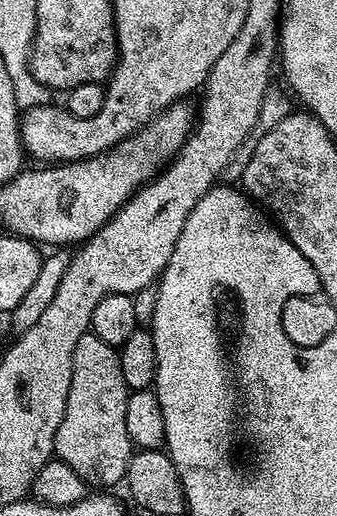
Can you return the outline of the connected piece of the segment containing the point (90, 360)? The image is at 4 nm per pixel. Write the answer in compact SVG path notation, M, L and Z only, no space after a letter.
M88 333L77 341L73 361L71 362L71 388L65 405L65 413L61 425L55 434L54 454L62 463L69 465L73 473L77 473L84 484L95 489L111 489L114 483L122 484L127 477L127 466L133 454L133 444L125 425L125 405L129 388L121 377L121 365L116 348L101 341L93 333Z

